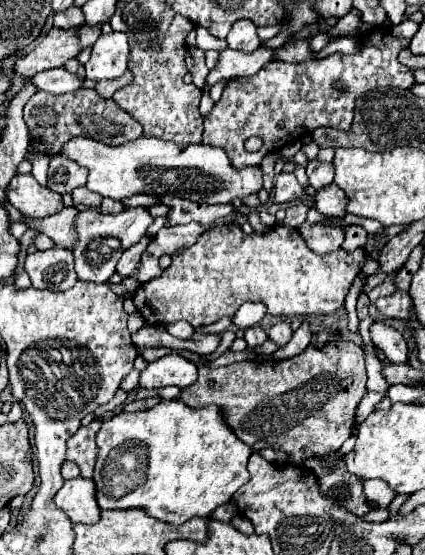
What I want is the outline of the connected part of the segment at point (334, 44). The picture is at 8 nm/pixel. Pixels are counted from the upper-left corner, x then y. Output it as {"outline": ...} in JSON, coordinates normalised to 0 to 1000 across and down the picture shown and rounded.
{"outline":[[[795,68],[795,72],[781,72],[776,79],[767,79],[767,83],[748,94],[744,105],[760,106],[791,94],[833,97],[833,94],[842,94],[842,76],[838,76],[833,68]]]}

